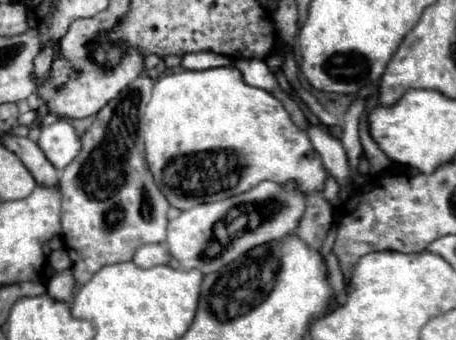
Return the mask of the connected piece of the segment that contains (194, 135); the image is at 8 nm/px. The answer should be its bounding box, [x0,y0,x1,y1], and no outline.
[145,66,327,210]

